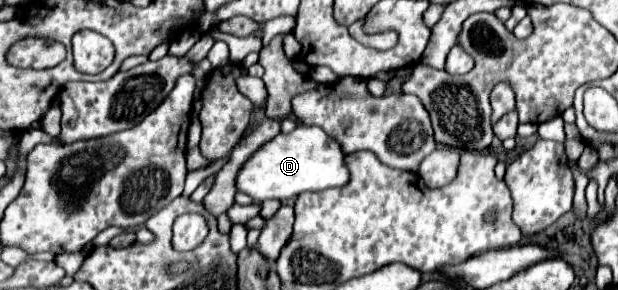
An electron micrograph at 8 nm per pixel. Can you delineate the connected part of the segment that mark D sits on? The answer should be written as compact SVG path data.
M297 126L293 132L279 134L275 136L275 140L269 140L241 168L237 176L237 190L241 192L236 192L235 202L249 205L253 200L255 202L265 202L269 198L289 200L297 198L303 192L343 188L349 184L349 180L351 176L345 164L345 152L341 144L335 138L329 138L319 126Z

